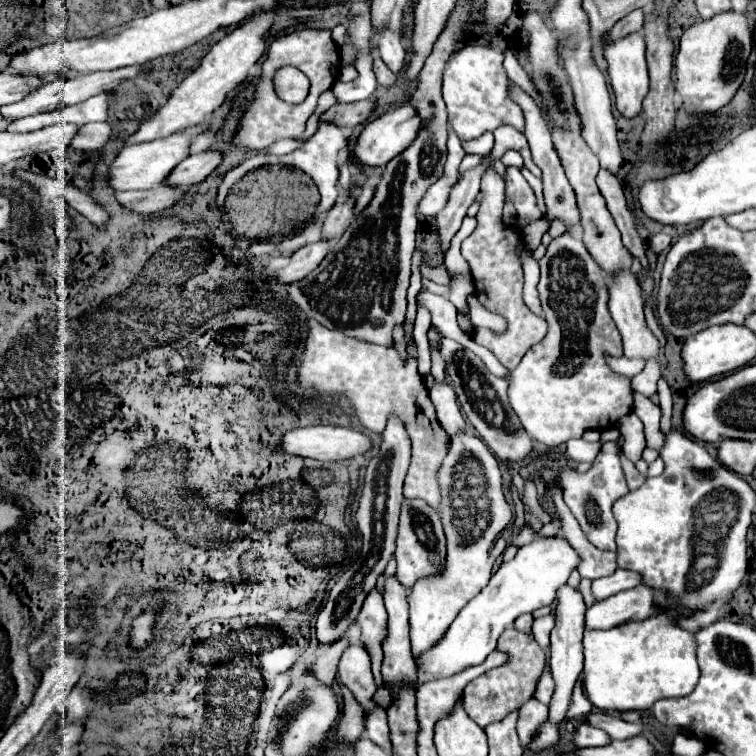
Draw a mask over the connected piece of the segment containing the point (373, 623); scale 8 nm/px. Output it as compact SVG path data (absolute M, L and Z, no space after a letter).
M378 588L368 592L368 596L362 604L362 610L358 614L358 622L362 628L362 640L370 648L374 678L380 684L382 682L382 676L380 676L380 662L382 662L380 642L382 642L382 636L386 634L386 626L384 626L386 624L386 610L384 610L382 594Z

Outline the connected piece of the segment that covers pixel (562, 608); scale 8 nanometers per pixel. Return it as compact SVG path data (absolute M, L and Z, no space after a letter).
M564 584L556 590L556 626L552 630L550 636L550 668L552 668L552 676L556 682L556 692L550 704L550 716L546 720L546 724L540 728L538 736L528 744L530 750L544 750L548 746L552 746L558 740L558 726L564 722L566 712L568 712L568 704L570 704L570 694L572 688L582 672L582 634L584 634L584 598L582 594L572 588L570 584Z

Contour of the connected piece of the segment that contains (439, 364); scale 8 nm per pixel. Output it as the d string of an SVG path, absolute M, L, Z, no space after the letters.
M435 346L430 348L431 353L431 374L434 376L435 380L438 382L443 382L445 380L445 362L442 359L440 353L436 351Z

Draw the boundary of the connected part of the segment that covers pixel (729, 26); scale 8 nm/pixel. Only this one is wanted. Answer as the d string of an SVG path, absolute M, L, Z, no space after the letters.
M736 10L720 12L710 20L690 26L682 38L674 60L676 66L676 90L682 96L682 108L692 112L716 112L726 106L742 84L746 72L746 60L750 56L752 38L748 18Z

